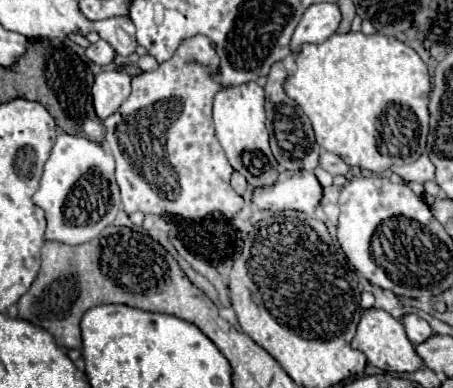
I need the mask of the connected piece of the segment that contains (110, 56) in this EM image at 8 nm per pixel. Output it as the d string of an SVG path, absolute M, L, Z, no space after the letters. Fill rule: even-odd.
M98 40L96 44L90 44L86 48L86 56L98 64L98 66L108 66L114 62L114 56L116 56L116 50L112 50L112 46L108 46L108 42L104 40Z

